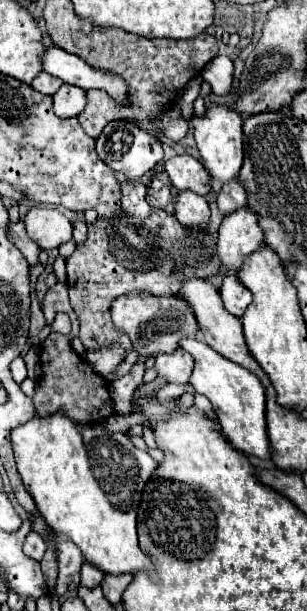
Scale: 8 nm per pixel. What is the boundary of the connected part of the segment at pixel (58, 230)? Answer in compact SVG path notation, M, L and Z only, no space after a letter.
M35 205L25 215L25 229L33 243L41 249L57 249L71 239L71 221L55 207Z

